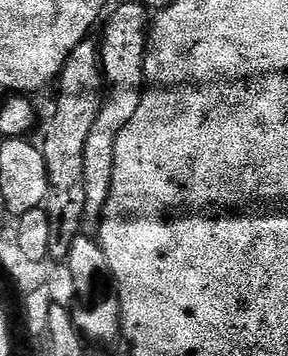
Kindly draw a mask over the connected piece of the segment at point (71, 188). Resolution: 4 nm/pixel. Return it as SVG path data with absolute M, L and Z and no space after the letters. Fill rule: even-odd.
M93 37L85 39L72 51L72 57L68 59L57 85L57 90L59 89L57 107L47 129L45 145L42 144L41 147L48 167L50 190L44 204L51 221L51 249L49 253L57 261L68 260L69 250L75 240L77 240L77 236L82 234L83 227L81 225L83 226L86 222L84 210L87 202L87 191L84 160L86 157L87 138L88 134L91 133L92 126L95 125L96 118L102 113L103 105L106 103L108 95L109 82L106 75L105 58L103 58L101 51L102 44L97 39L95 41L95 39Z

